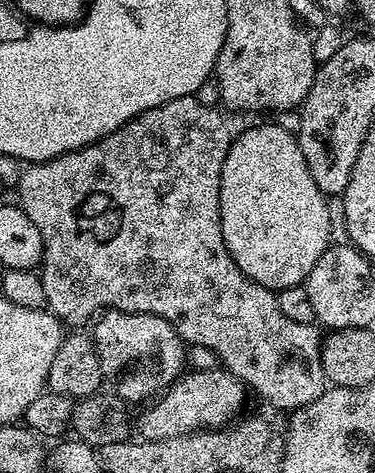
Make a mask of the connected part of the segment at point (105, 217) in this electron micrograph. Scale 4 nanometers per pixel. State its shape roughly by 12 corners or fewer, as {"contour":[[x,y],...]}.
{"contour":[[198,96],[20,172],[46,308],[165,319],[267,405],[328,388],[221,231]]}

